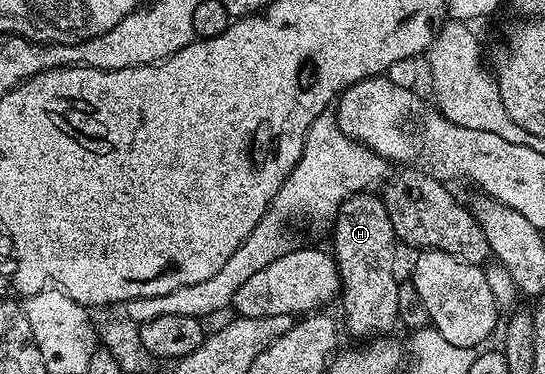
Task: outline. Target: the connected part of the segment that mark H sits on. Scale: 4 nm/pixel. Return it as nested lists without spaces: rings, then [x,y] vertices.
[[[374,192],[352,194],[333,219],[334,247],[332,253],[342,277],[340,303],[346,313],[346,326],[354,338],[373,340],[391,333],[394,321],[400,316],[400,278],[394,275],[394,246],[396,239],[388,208]]]

